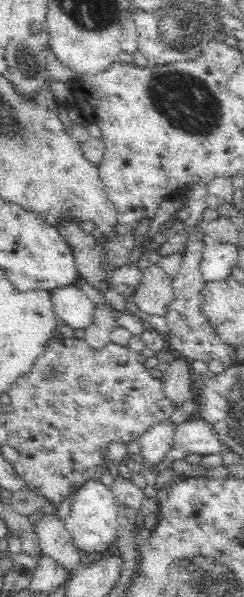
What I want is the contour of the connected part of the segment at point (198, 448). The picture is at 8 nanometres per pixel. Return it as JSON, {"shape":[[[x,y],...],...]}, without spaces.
{"shape":[[[198,416],[176,425],[174,442],[201,456],[221,453],[225,449],[213,425]]]}

